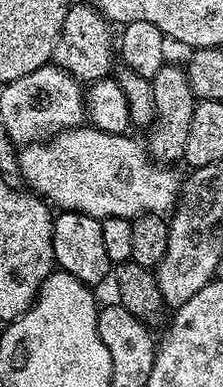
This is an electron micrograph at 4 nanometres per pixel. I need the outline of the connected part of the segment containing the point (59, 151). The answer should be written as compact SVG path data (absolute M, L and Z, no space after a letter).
M77 127L75 129L61 129L55 135L49 136L47 139L41 139L32 142L31 145L25 145L19 150L18 158L20 160L20 170L24 176L24 185L27 186L33 194L39 195L45 202L51 203L57 210L60 211L78 211L85 213L91 217L139 217L141 213L158 213L168 215L175 210L180 196L180 187L182 184L181 174L176 174L175 168L169 167L164 163L157 163L148 155L147 148L143 144L140 145L132 138L132 135L123 133L107 133L101 129L93 129L91 127Z

